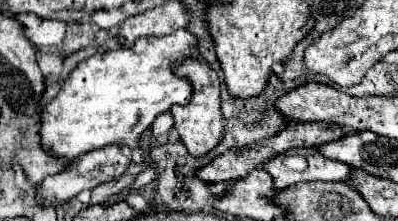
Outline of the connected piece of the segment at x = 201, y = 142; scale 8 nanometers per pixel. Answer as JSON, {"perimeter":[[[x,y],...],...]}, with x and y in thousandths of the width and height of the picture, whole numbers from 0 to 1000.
{"perimeter":[[[487,258],[447,285],[437,321],[457,348],[472,348],[487,403],[472,475],[437,475],[437,493],[427,493],[437,529],[437,575],[452,611],[452,638],[467,656],[472,692],[482,710],[513,710],[543,656],[553,656],[558,611],[563,611],[563,529],[553,502],[553,357],[518,276],[497,276]]]}

